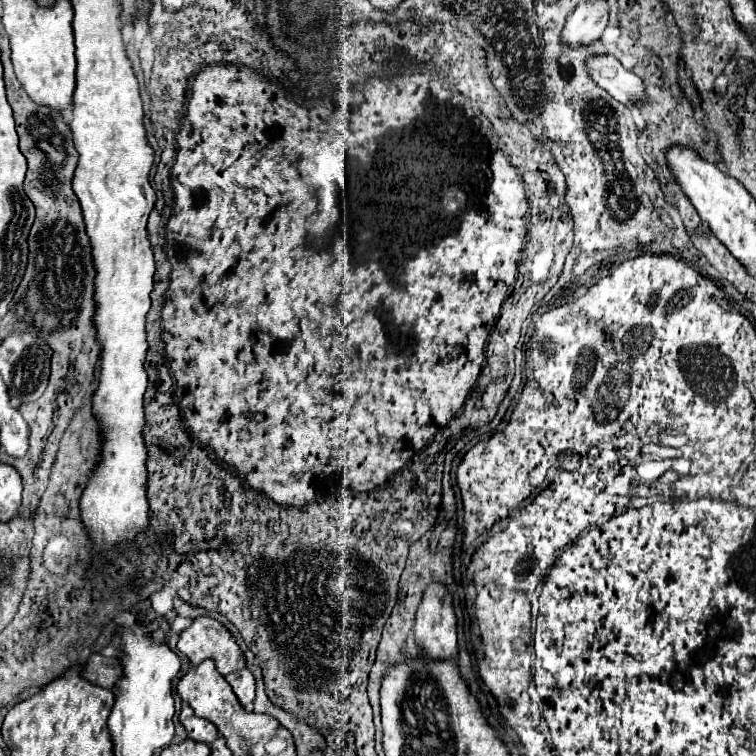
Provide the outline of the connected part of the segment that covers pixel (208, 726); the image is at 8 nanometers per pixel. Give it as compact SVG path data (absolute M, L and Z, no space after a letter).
M182 705L182 713L180 713L180 723L186 727L188 737L194 741L202 741L202 743L212 743L218 737L218 729L214 723L210 723L208 719L202 719L198 715L194 715L194 711L190 709L190 705Z

